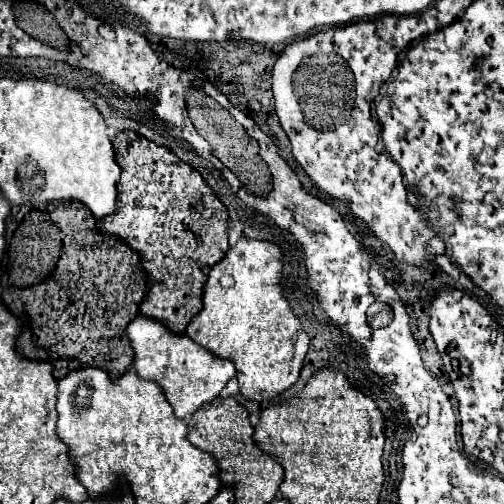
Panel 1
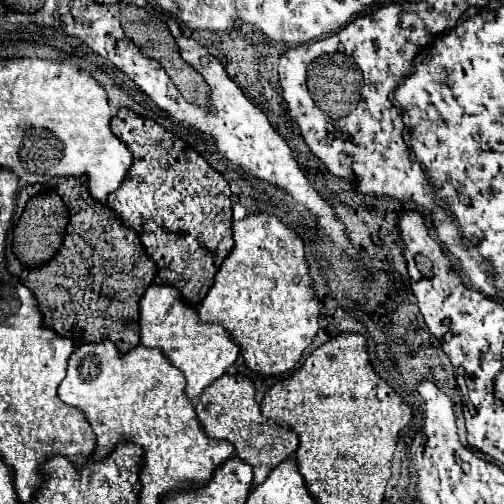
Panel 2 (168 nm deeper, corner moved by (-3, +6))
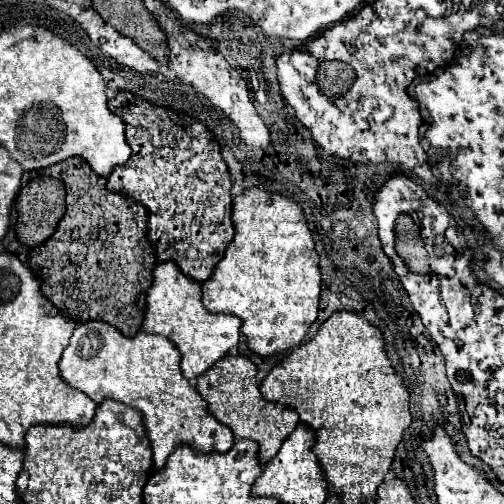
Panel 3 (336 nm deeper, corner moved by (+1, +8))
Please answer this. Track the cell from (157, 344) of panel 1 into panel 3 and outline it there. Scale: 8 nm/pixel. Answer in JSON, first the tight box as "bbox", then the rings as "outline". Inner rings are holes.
{"bbox":[142,264,240,380],"outline":[[[158,264],[154,268],[154,282],[146,296],[146,312],[142,330],[148,334],[160,334],[174,342],[182,354],[182,376],[194,380],[222,360],[240,340],[240,318],[230,314],[210,314],[202,308],[202,290],[200,284],[186,278],[176,264]]]}

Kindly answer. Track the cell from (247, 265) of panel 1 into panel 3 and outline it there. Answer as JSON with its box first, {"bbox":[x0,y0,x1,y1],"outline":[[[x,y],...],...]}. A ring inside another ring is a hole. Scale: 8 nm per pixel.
{"bbox":[202,188,320,356],"outline":[[[250,188],[250,190],[244,190],[242,194],[238,194],[232,202],[232,220],[234,220],[234,238],[232,242],[228,244],[226,252],[224,252],[224,258],[216,264],[212,276],[202,282],[202,304],[204,308],[208,308],[208,312],[212,314],[234,314],[242,320],[242,334],[246,336],[248,340],[248,348],[258,354],[258,356],[272,356],[272,354],[280,354],[280,352],[286,352],[298,344],[302,344],[306,332],[308,332],[308,326],[316,320],[316,312],[318,312],[318,298],[320,298],[320,270],[318,270],[318,254],[314,250],[314,242],[312,242],[312,236],[310,236],[310,230],[306,226],[306,220],[304,220],[304,214],[302,214],[302,208],[288,200],[286,196],[280,196],[280,194],[270,194],[266,190],[260,190],[260,188]]]}

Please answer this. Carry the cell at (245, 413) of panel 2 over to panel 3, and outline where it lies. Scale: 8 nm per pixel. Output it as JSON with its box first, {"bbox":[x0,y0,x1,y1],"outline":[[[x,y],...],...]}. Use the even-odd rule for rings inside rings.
{"bbox":[198,356,298,464],"outline":[[[226,356],[212,366],[212,370],[198,376],[198,394],[208,406],[208,412],[224,426],[232,430],[236,438],[248,438],[258,442],[258,460],[266,464],[276,456],[282,442],[298,428],[298,416],[282,404],[266,402],[260,396],[256,382],[256,366],[244,356]]]}

